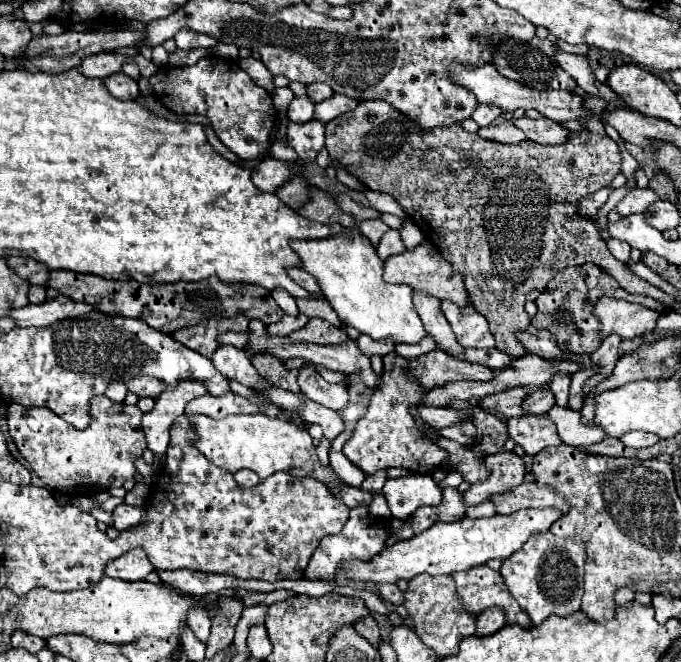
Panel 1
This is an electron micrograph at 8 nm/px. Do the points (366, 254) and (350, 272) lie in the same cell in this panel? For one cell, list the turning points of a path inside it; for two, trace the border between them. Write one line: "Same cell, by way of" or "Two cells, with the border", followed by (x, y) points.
Same cell, by way of (355, 257)

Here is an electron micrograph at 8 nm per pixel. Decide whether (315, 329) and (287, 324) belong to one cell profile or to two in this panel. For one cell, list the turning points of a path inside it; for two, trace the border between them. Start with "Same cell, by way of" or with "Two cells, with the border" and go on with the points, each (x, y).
Two cells, with the border (288, 337), (294, 330), (299, 330), (301, 327), (304, 327), (305, 323), (308, 323), (309, 319)

